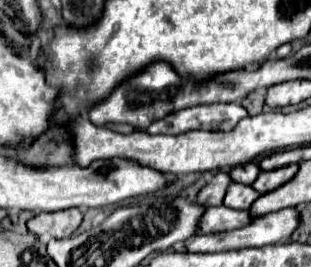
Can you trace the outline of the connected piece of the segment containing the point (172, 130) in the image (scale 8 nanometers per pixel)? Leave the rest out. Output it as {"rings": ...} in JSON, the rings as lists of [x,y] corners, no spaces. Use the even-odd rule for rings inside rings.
{"rings":[[[215,103],[197,105],[183,111],[169,113],[161,121],[155,121],[145,131],[163,135],[181,135],[185,131],[231,131],[245,117],[245,107],[239,103]]]}

